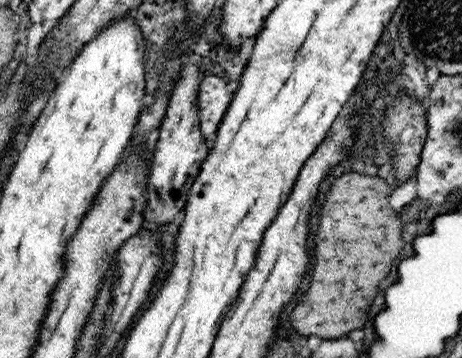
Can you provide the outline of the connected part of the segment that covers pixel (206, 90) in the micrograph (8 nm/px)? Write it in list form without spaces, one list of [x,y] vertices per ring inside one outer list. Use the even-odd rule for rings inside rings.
[[[217,75],[203,76],[198,92],[198,107],[200,108],[201,132],[205,140],[215,140],[219,125],[231,104],[234,92],[227,90],[223,77]]]

